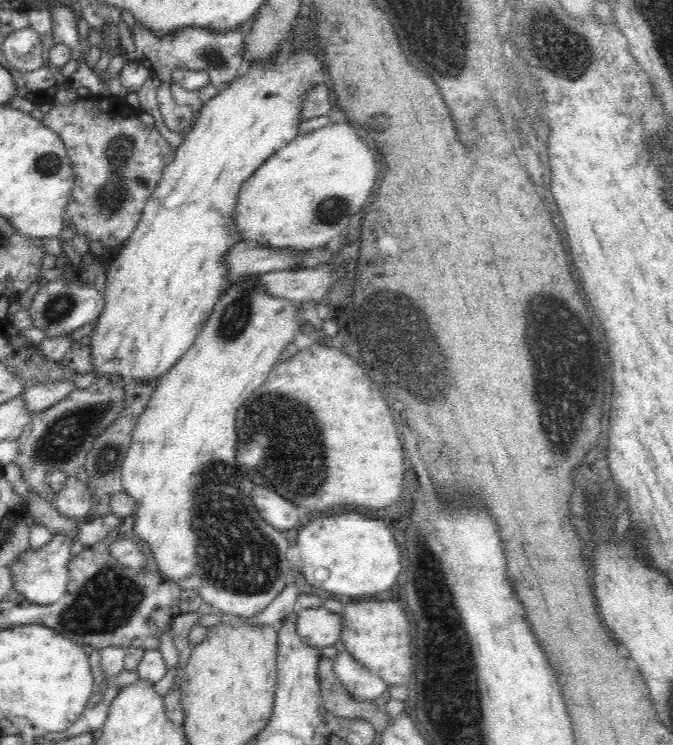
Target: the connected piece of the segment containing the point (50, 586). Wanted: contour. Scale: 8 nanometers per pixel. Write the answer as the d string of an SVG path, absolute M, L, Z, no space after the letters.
M53 534L49 542L40 548L34 549L29 546L10 564L12 588L36 605L54 605L60 598L64 597L68 588L67 565L68 560L71 559L70 546L74 540L71 536Z

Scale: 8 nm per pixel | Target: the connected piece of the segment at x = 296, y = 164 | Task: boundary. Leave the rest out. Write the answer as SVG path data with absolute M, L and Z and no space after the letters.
M330 124L330 126L324 126L320 130L310 132L310 134L299 134L294 137L292 142L284 145L280 148L272 157L268 157L252 176L240 186L240 192L238 192L238 198L236 198L236 206L234 208L234 219L236 219L236 228L239 229L241 235L241 241L252 240L253 243L264 245L264 247L276 249L276 251L290 249L293 251L309 251L310 249L319 249L320 247L328 247L328 243L332 238L342 234L342 230L346 230L346 227L350 224L352 216L358 214L363 210L363 207L370 198L370 192L376 184L376 164L374 164L374 154L370 152L370 148L358 138L356 130L350 126L350 124Z

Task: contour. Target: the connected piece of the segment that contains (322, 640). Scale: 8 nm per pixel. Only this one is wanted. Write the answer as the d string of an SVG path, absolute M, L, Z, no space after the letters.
M324 607L302 610L296 618L297 633L305 644L319 648L340 646L341 615Z

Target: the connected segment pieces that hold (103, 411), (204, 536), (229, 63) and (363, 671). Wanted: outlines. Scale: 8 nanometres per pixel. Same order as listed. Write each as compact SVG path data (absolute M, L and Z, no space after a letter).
M97 378L88 388L76 388L66 398L31 416L30 424L16 439L18 441L18 452L16 452L13 460L20 467L31 490L37 492L44 500L49 502L54 496L54 490L44 482L44 476L53 471L64 472L66 476L75 476L78 470L85 466L88 452L94 448L96 439L104 434L104 430L114 423L114 420L126 408L124 386L125 382L122 379L116 381L115 378Z
M242 275L239 276L239 281L224 287L223 293L197 334L192 346L180 357L180 360L176 361L171 370L156 380L158 383L152 391L149 403L133 428L131 443L124 456L121 472L124 491L134 500L134 512L132 512L134 531L144 542L148 543L157 568L161 570L161 576L167 582L170 580L178 584L182 590L192 590L198 593L202 601L212 605L216 613L234 615L238 619L248 619L261 613L285 589L287 586L286 575L292 570L286 559L286 550L289 547L288 540L276 528L272 528L270 524L260 518L260 514L252 506L252 498L250 498L254 484L246 476L242 476L240 468L234 462L236 446L238 446L236 412L246 402L246 398L268 379L274 364L280 361L280 352L288 342L293 342L294 334L300 328L300 321L296 319L296 316L300 314L300 304L297 305L284 298L264 293L266 289L260 287L254 278L256 275Z
M137 22L131 30L135 40L135 62L144 65L151 76L158 77L161 83L171 83L171 72L176 67L188 70L203 70L208 73L209 82L218 91L226 90L240 74L242 66L242 40L244 32L240 28L227 31L213 31L200 27L182 27L175 33L158 37L150 29Z
M342 648L333 660L333 669L348 693L356 699L374 701L386 692L387 684Z

